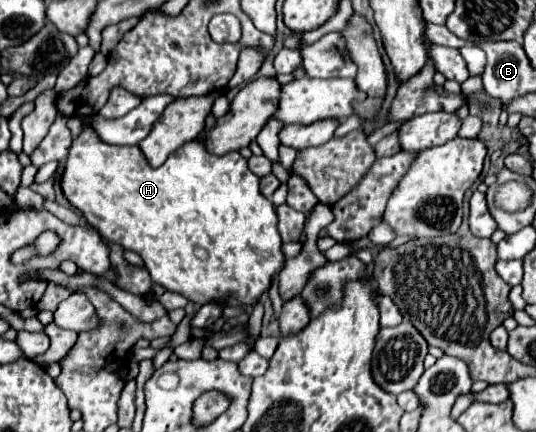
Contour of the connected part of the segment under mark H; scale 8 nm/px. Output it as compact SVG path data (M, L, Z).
M84 128L72 142L62 176L62 190L106 240L140 254L154 284L168 292L178 292L200 306L218 302L222 306L252 308L286 262L282 238L276 228L276 208L260 194L258 182L260 178L250 172L240 152L214 156L206 152L202 142L192 140L170 154L160 168L152 168L138 146L110 146L92 128Z

